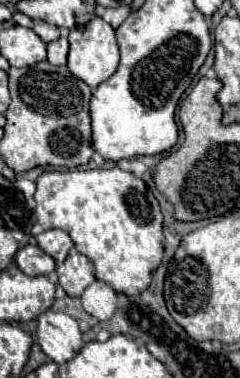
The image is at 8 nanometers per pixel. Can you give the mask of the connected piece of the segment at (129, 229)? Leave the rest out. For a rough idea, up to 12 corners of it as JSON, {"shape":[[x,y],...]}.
{"shape":[[119,167],[45,171],[35,215],[95,277],[143,293],[163,259],[161,207]]}

